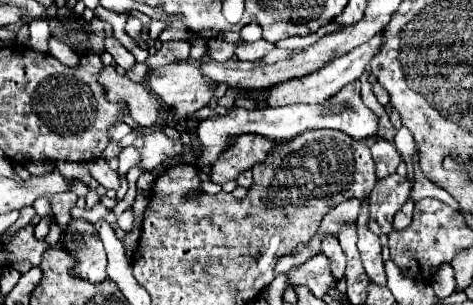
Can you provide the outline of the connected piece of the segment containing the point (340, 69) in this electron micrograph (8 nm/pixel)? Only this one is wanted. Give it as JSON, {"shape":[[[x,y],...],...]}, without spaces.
{"shape":[[[378,33],[368,43],[350,49],[350,53],[344,53],[342,57],[338,57],[338,61],[332,61],[332,65],[326,65],[326,69],[318,69],[318,73],[310,73],[306,77],[294,77],[290,81],[272,85],[264,91],[250,91],[250,97],[258,103],[268,105],[268,107],[282,107],[282,105],[290,105],[290,103],[310,103],[310,105],[324,103],[326,99],[336,95],[346,83],[352,83],[352,81],[360,79],[360,75],[364,73],[364,69],[372,61],[372,57],[380,53],[382,45],[384,45],[384,35]]]}

